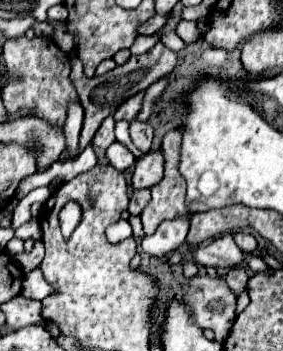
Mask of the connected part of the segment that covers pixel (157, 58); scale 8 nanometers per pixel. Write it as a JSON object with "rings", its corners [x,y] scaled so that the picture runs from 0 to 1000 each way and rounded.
{"rings":[[[558,117],[523,151],[509,157],[466,157],[438,185],[382,202],[375,214],[353,214],[353,219],[297,219],[290,208],[290,174],[276,174],[276,157],[261,145],[233,151],[240,157],[240,174],[254,185],[254,202],[247,202],[247,231],[254,242],[269,248],[276,259],[276,276],[283,276],[283,293],[297,305],[297,362],[290,362],[290,385],[283,385],[283,430],[325,402],[332,379],[346,373],[353,350],[382,333],[382,328],[403,328],[410,345],[438,339],[438,345],[473,345],[502,311],[502,282],[516,271],[509,254],[523,254],[544,231],[558,231],[565,219],[594,214],[615,191],[622,191],[622,151],[601,145],[572,117]]]}

